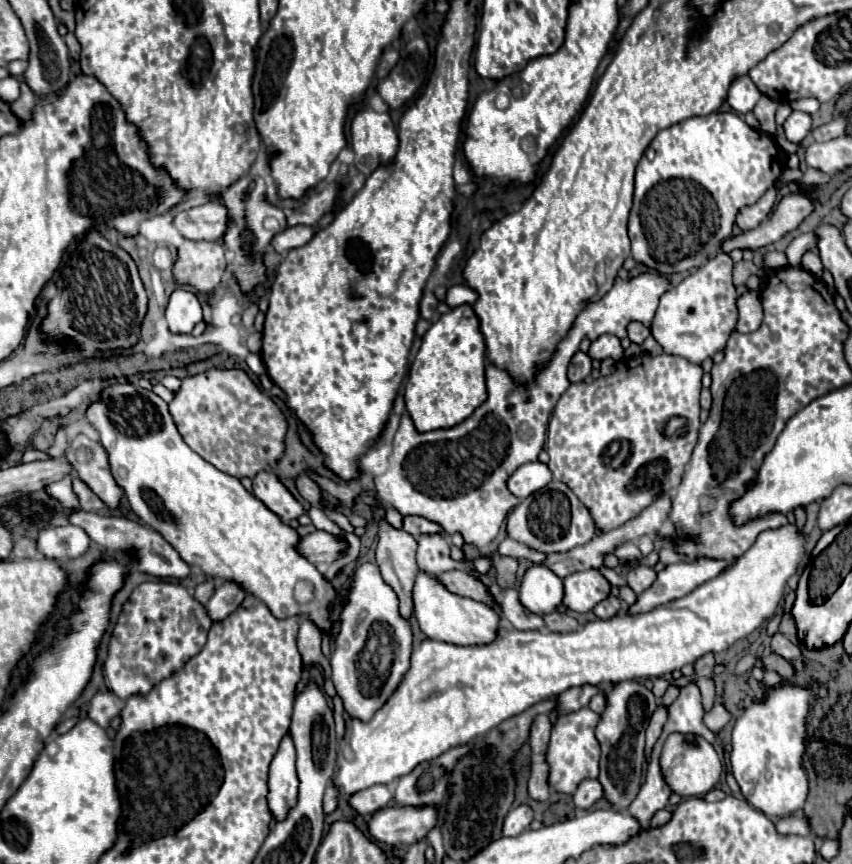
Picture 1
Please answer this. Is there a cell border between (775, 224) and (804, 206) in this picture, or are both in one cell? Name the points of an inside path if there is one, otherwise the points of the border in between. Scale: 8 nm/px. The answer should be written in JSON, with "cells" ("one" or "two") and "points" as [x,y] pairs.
{"cells":"one","points":[[786,206]]}

